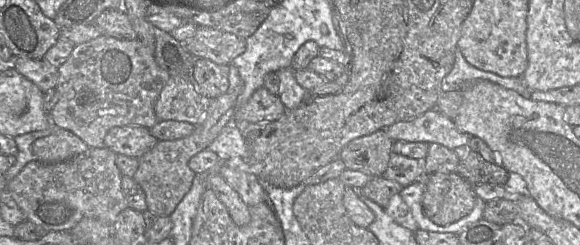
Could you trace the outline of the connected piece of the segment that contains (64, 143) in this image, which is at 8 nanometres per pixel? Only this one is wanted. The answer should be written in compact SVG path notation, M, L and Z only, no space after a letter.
M55 128L50 135L33 142L32 153L35 160L42 163L59 163L83 153L88 148L73 132Z

